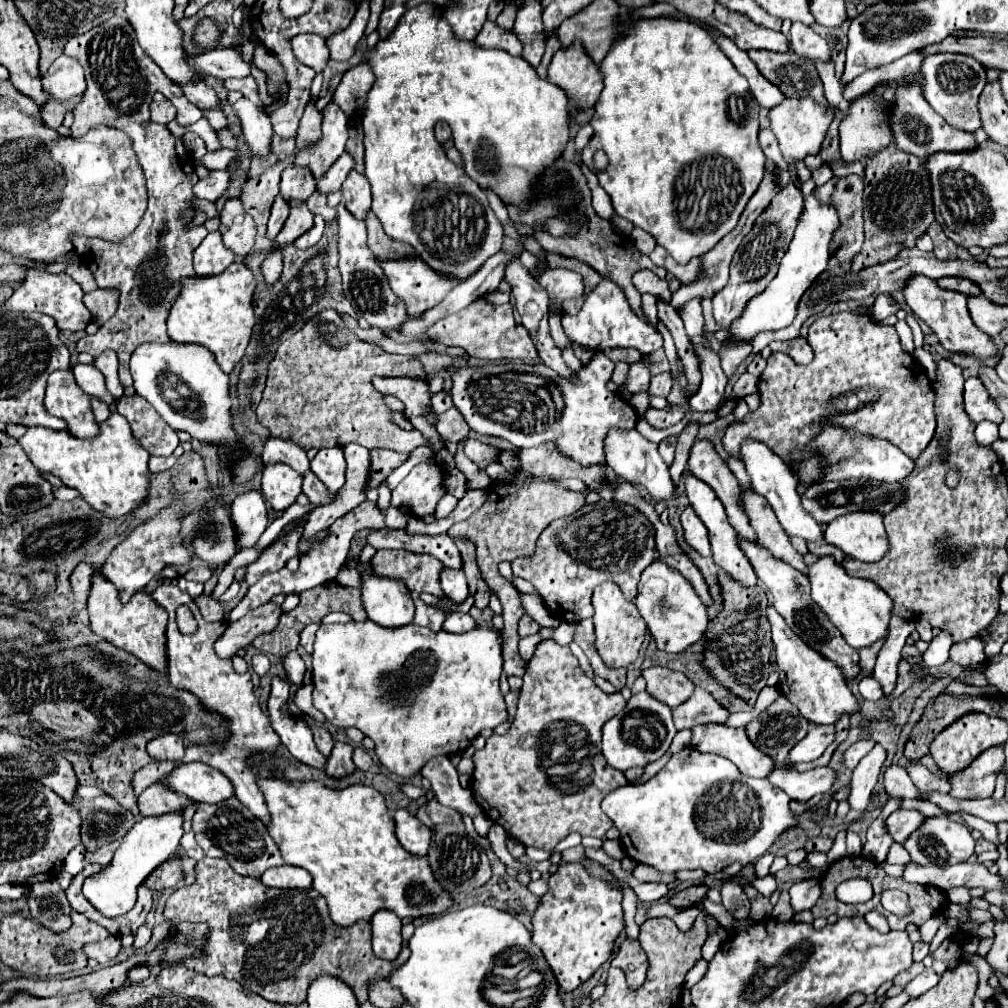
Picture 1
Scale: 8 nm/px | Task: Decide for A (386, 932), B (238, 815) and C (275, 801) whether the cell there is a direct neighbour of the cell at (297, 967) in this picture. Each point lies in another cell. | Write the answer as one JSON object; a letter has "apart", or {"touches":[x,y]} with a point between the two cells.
{"A":{"touches":[375,954]},"B":{"touches":[232,867]},"C":{"touches":[330,913]}}

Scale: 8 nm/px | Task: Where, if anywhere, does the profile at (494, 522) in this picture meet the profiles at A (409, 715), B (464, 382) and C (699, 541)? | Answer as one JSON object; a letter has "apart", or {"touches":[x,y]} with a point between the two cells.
{"A":{"touches":[501,652]},"B":{"touches":[563,453]},"C":"apart"}

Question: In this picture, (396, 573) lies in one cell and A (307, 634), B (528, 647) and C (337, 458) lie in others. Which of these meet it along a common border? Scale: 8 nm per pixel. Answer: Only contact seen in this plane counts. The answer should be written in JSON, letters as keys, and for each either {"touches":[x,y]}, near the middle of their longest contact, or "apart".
{"A":"apart","B":"apart","C":"apart"}

